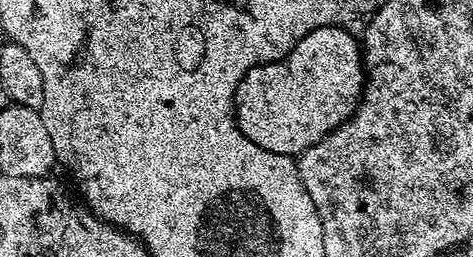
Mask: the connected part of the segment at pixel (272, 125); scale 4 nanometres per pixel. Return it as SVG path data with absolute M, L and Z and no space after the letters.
M334 24L314 28L282 60L259 64L249 69L245 78L241 78L235 91L235 123L257 146L273 154L295 158L350 118L363 94L365 69L360 41L356 37L354 40L347 30Z

